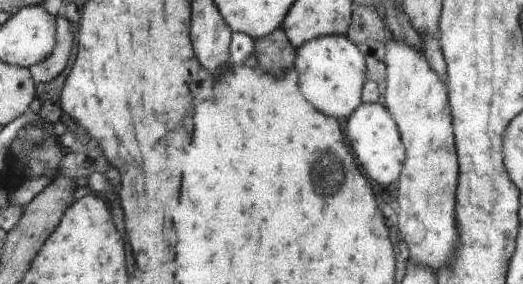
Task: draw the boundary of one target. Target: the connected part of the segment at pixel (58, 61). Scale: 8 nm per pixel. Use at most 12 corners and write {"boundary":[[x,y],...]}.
{"boundary":[[58,16],[58,43],[30,68],[38,84],[59,78],[73,50],[69,20]]}

